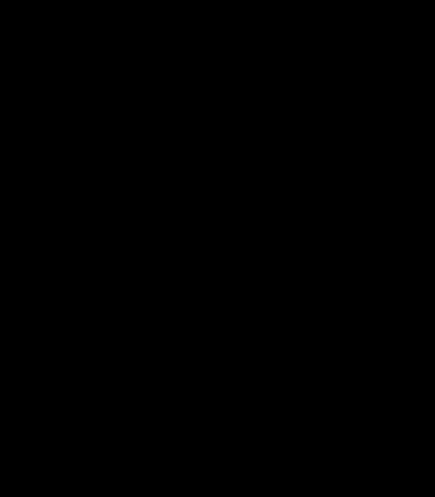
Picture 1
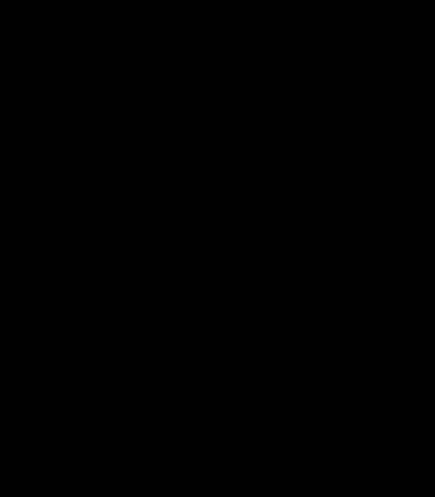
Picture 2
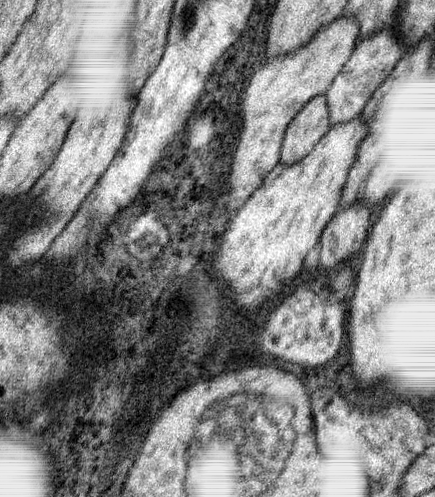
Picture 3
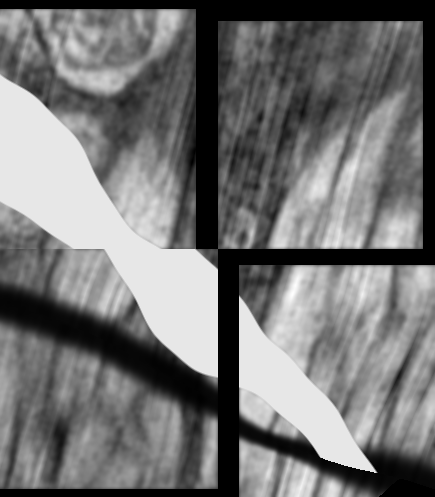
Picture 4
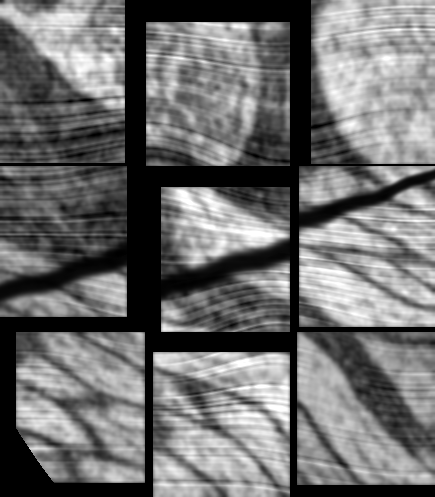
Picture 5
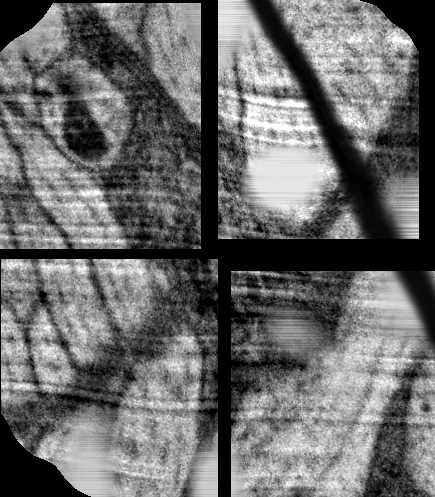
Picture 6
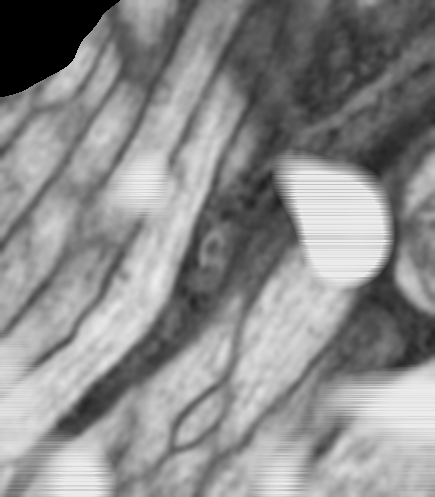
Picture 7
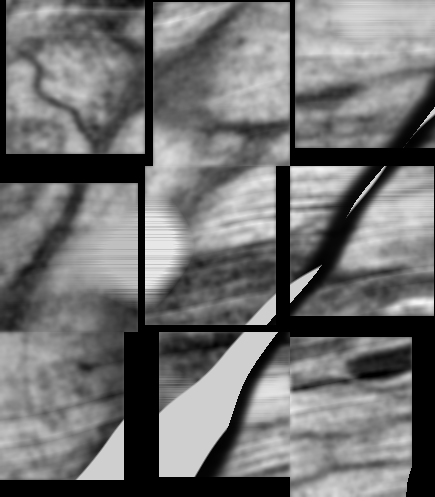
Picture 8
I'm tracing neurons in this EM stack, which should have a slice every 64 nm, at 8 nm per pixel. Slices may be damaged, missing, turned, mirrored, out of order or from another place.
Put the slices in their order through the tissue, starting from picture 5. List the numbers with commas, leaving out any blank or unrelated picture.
5, 7, 4, 3, 8, 6

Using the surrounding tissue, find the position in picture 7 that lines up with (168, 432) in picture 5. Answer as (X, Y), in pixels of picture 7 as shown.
(85, 168)

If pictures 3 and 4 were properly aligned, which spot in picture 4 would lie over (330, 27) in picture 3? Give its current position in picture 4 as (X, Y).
(124, 422)

